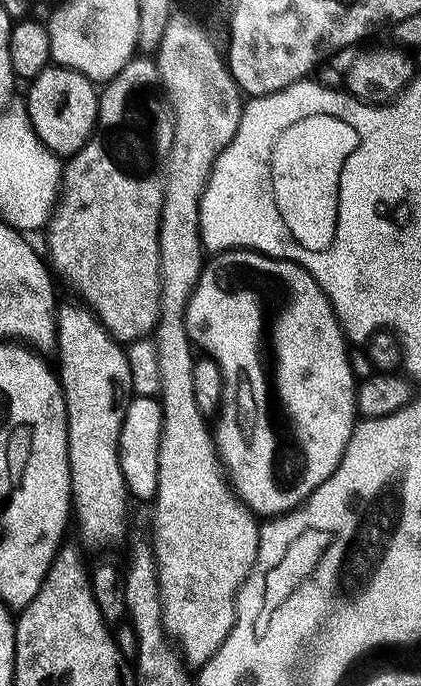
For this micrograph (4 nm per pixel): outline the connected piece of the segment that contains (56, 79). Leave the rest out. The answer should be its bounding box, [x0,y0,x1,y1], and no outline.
[35,71,105,162]

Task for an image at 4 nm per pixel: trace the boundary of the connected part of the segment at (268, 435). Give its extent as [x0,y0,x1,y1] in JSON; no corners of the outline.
[191,250,354,526]

